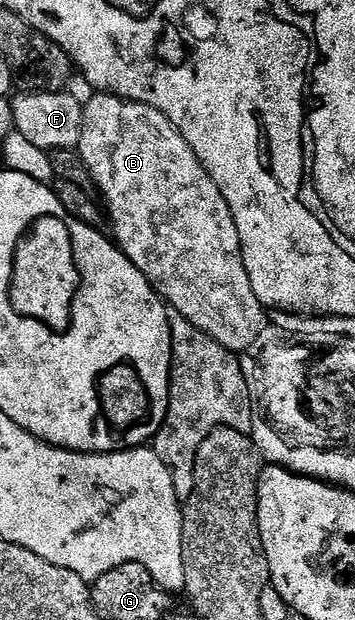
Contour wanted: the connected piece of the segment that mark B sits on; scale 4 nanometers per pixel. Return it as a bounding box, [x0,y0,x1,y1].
[76,92,267,352]

